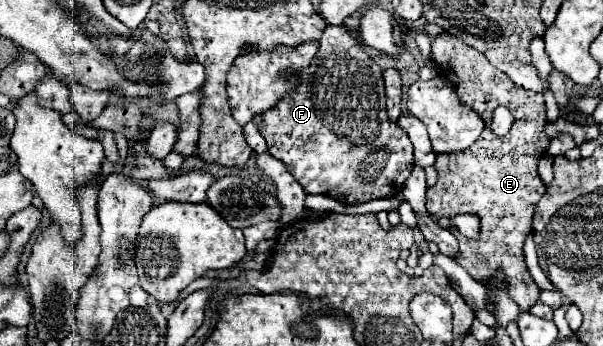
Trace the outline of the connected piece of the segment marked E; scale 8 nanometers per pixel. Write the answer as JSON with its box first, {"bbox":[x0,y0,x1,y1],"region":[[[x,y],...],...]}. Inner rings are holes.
{"bbox":[426,31,550,311],"region":[[[450,31],[434,37],[432,61],[436,63],[438,73],[454,83],[460,101],[482,115],[484,131],[468,149],[446,153],[436,159],[434,167],[438,171],[438,181],[436,185],[428,187],[426,209],[434,219],[452,219],[458,213],[478,215],[482,221],[482,237],[478,241],[466,239],[454,225],[450,227],[460,243],[456,261],[476,281],[482,283],[492,277],[496,269],[502,267],[508,281],[510,297],[520,305],[522,311],[528,311],[540,295],[538,285],[528,273],[522,247],[526,237],[532,233],[534,209],[546,193],[546,185],[538,175],[538,161],[550,145],[550,137],[544,133],[544,127],[548,123],[544,97],[514,85],[512,79],[506,73],[498,71],[492,63],[488,63],[488,59],[480,51],[474,51],[474,47],[462,43]],[[496,107],[506,107],[514,117],[512,129],[502,137],[490,129],[492,113]]]}

